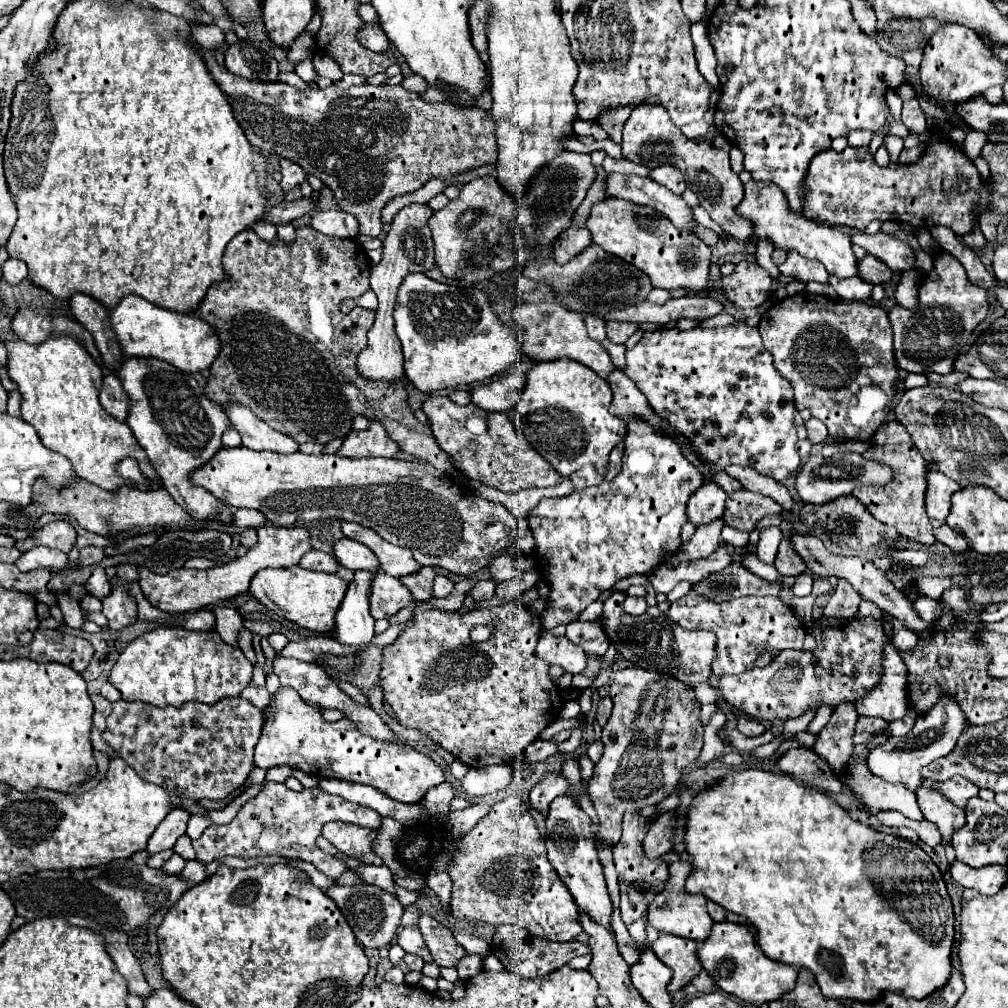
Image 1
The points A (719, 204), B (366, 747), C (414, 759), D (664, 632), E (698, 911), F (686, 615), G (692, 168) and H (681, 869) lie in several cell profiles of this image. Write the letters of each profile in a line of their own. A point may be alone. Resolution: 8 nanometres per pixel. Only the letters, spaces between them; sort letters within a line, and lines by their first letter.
A G
B C
D
E H
F

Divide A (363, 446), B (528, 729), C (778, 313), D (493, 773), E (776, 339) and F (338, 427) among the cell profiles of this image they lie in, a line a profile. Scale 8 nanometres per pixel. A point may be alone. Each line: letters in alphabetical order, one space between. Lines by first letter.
A
B
C E
D
F

